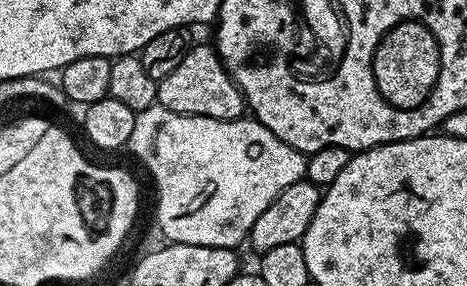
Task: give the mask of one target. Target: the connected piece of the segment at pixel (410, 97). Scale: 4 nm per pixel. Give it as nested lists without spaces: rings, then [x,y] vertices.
[[[403,21],[390,28],[374,50],[373,72],[378,93],[397,109],[415,109],[428,97],[440,74],[440,46],[427,25]]]

